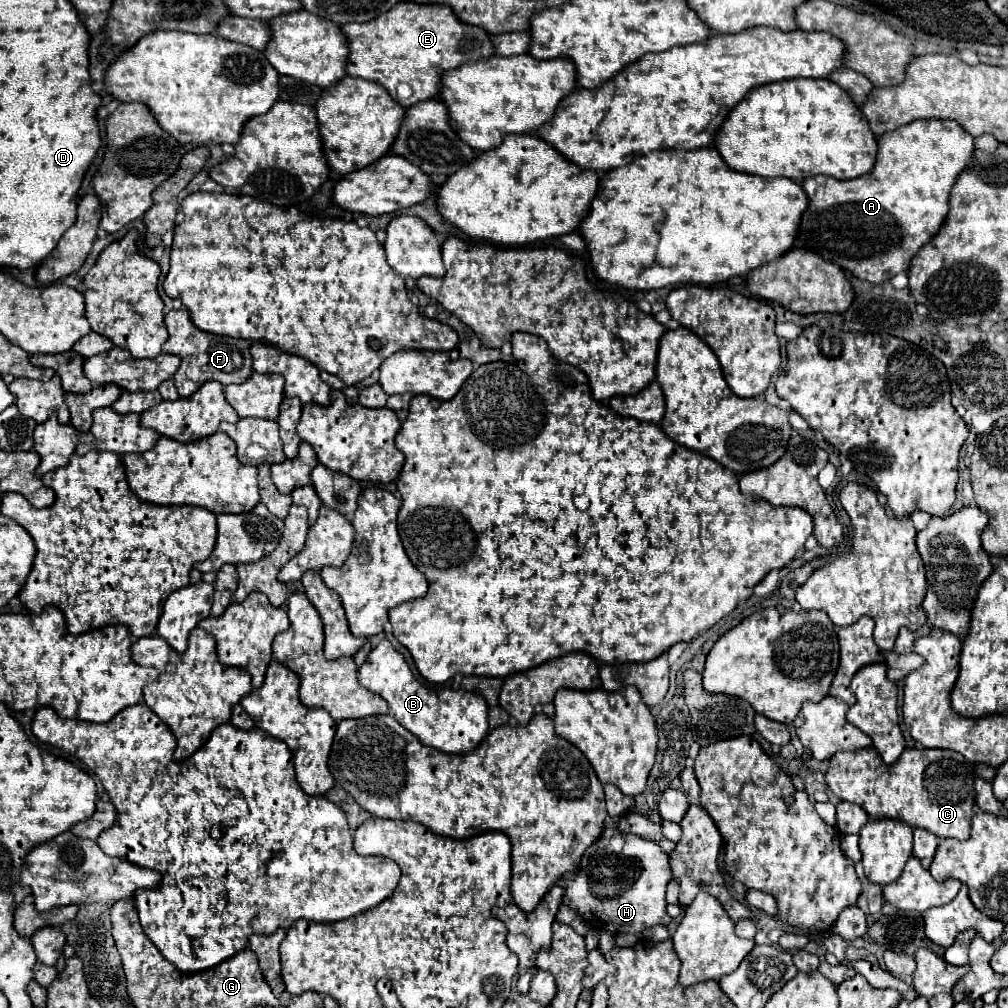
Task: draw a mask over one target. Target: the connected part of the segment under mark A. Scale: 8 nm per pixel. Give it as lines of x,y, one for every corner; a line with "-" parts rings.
924,119
878,139
878,161
868,175
840,181
816,175
802,183
810,207
802,215
798,247
832,261
854,277
886,283
910,269
910,259
948,217
950,189
974,157
974,137
956,121

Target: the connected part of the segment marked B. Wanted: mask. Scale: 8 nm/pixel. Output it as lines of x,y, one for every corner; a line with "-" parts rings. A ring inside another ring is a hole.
380,639
370,651
364,665
358,669
358,681
366,689
380,693
390,705
392,717
428,747
436,747
444,753
464,753
478,747
488,735
488,705
484,697
464,689
442,689
442,693
428,689
412,675
404,657
388,639

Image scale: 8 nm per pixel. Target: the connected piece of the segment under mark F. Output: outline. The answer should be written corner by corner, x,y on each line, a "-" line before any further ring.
186,309
180,311
168,311
164,317
164,323
168,327
168,341
162,345
164,353
176,353
182,359
182,365
174,373
174,383
180,393
180,397
190,397
198,387
206,381
218,381
222,385
232,383
244,383
252,375
252,355
250,355
250,341
248,339
232,339
222,335
212,335
206,331
200,331

